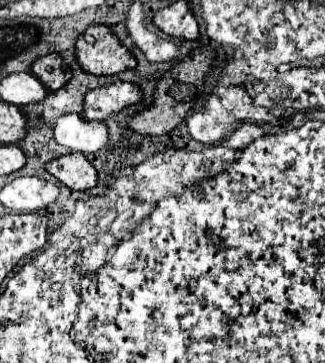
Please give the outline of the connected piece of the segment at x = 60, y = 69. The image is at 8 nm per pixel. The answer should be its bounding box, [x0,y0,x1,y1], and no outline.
[29,54,69,92]

